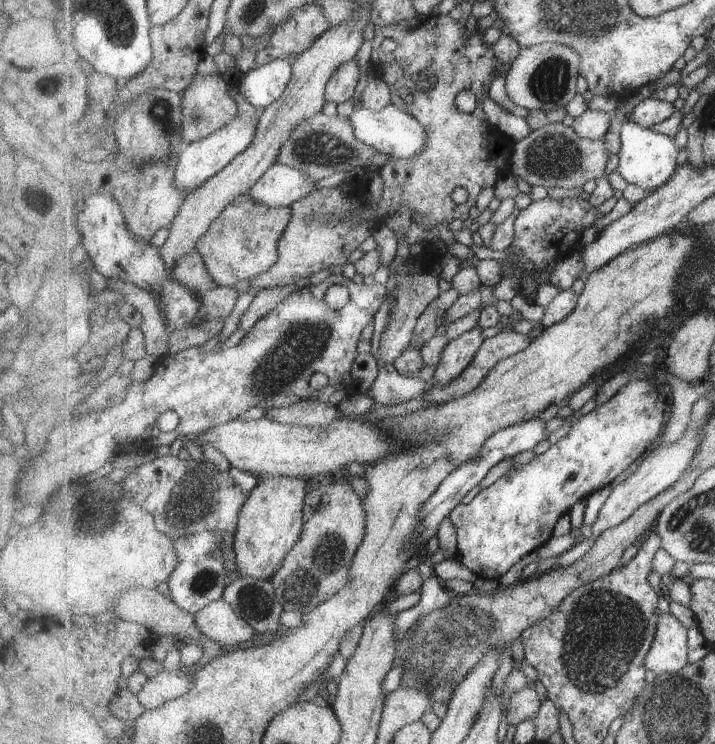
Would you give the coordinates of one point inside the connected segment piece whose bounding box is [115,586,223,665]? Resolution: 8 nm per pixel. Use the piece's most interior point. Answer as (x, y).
(159, 614)

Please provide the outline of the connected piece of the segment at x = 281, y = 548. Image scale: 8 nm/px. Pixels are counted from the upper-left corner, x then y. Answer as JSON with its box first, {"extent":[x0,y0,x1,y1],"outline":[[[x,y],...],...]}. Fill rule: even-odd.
{"extent":[234,476,308,580],"outline":[[[265,476],[249,494],[238,519],[234,554],[240,577],[271,580],[283,567],[286,557],[302,540],[305,528],[304,505],[308,496],[307,478]]]}

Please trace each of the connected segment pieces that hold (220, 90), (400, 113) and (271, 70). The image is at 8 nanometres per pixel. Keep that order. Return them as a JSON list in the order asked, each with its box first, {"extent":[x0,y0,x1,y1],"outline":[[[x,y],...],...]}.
[{"extent":[183,73,241,146],"outline":[[[219,73],[210,76],[198,74],[189,89],[183,93],[183,146],[207,139],[211,134],[227,127],[227,124],[240,116],[241,110],[237,102],[233,96],[227,94],[229,83],[223,79]]]},{"extent":[349,104,426,159],"outline":[[[394,104],[381,111],[371,111],[360,106],[353,110],[349,120],[359,141],[395,159],[411,159],[426,148],[426,129],[410,113]]]},{"extent":[237,59,292,111],"outline":[[[287,59],[259,65],[238,80],[237,90],[255,109],[262,111],[283,96],[290,86],[292,72],[292,64]]]}]

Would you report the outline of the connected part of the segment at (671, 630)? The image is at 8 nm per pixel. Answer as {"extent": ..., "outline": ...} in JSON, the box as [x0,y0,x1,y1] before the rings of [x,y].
{"extent":[646,615,688,675],"outline":[[[661,615],[654,644],[646,657],[646,670],[663,675],[682,672],[688,665],[687,628],[675,616]]]}

